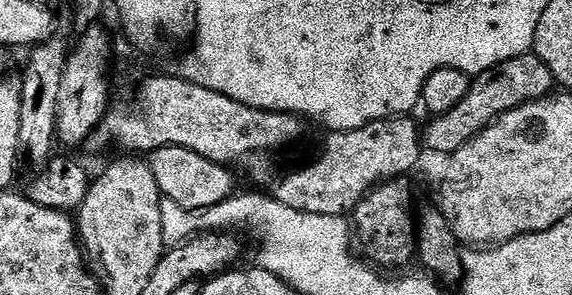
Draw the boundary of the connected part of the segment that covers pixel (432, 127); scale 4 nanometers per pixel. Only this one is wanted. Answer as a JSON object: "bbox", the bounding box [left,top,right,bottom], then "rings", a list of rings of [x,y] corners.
{"bbox":[422,53,554,157],"rings":[[[535,53],[520,55],[517,59],[502,61],[497,67],[491,67],[481,75],[472,79],[472,87],[462,97],[459,105],[454,105],[450,113],[429,118],[422,131],[422,143],[436,155],[451,157],[462,145],[466,145],[478,133],[482,133],[496,119],[501,119],[506,113],[518,109],[527,103],[533,103],[539,99],[553,94],[554,80],[550,69],[539,59]]]}

